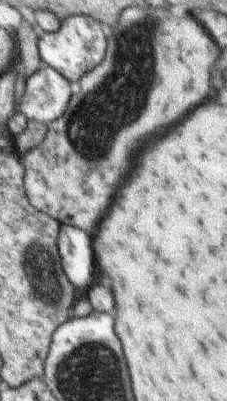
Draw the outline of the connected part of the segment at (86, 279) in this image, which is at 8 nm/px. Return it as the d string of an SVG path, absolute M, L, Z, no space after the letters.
M61 224L59 250L64 271L76 290L83 290L93 284L93 276L98 270L95 268L93 240L89 234L73 225Z

